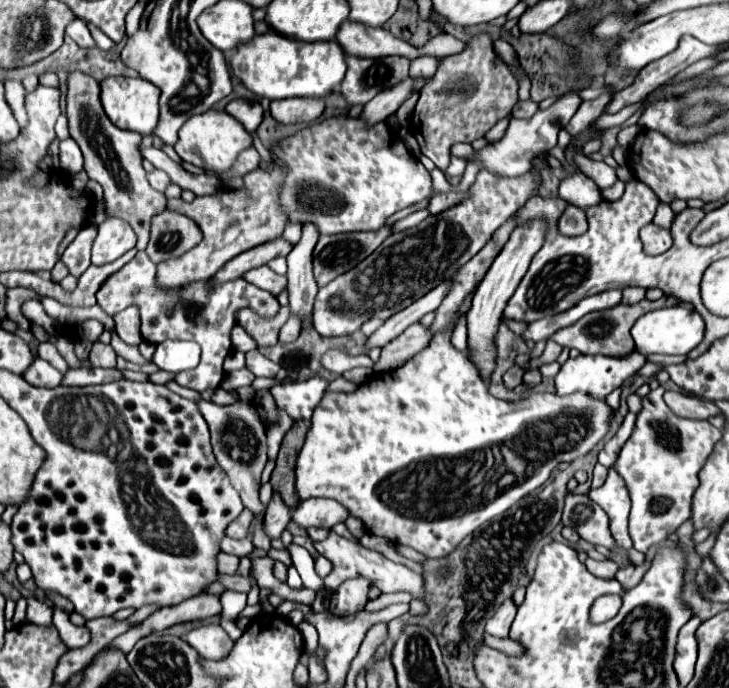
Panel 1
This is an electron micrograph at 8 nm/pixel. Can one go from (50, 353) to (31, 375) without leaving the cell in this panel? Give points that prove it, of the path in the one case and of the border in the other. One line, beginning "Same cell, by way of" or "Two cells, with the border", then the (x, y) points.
Two cells, with the border (38, 357), (47, 360), (48, 362), (50, 362), (50, 364), (52, 364), (52, 366), (54, 366), (54, 368), (57, 368), (60, 372), (65, 373)

